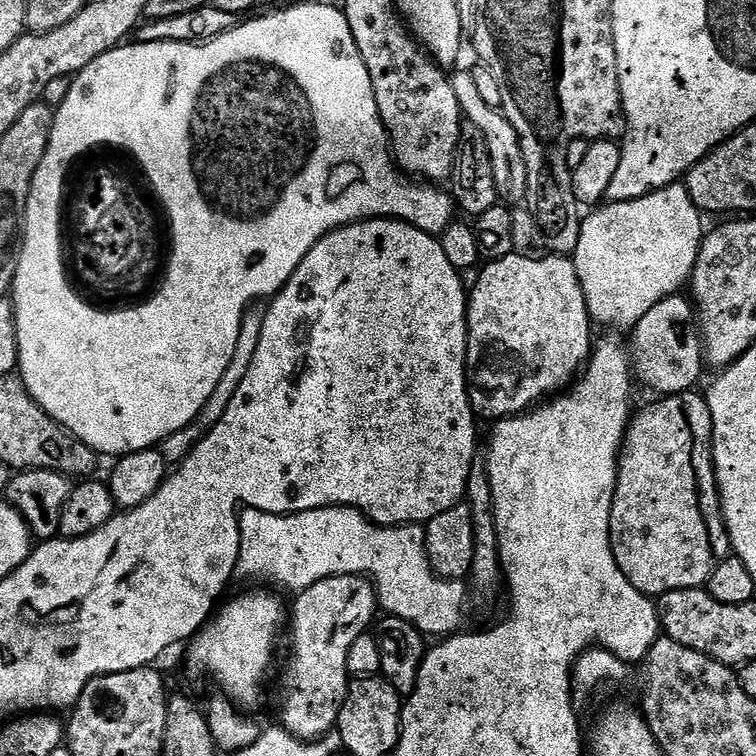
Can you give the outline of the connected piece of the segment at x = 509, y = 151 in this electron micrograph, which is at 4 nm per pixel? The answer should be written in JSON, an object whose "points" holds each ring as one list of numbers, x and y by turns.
{"points":[[456,70,451,73,450,79,454,86,454,98,458,98,463,119,467,123,478,126,482,138,486,138,486,147,490,149,490,166,494,166,494,186,497,197,505,205,520,206,526,201,526,158,522,158,522,146,518,142,518,130,510,126,510,122,504,117,500,108,486,106,482,99,482,93,474,82,472,72,460,72]]}

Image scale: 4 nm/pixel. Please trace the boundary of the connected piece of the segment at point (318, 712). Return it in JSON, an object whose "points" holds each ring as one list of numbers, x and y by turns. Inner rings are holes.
{"points":[[335,576,314,582,314,586,304,589,295,600,296,605,290,608,292,657,288,660,288,677,280,688,279,723,300,740,318,740,335,729,342,702,348,693,350,677,346,658,350,654,350,646,354,646,354,641,365,635,377,619,376,585,367,576]]}

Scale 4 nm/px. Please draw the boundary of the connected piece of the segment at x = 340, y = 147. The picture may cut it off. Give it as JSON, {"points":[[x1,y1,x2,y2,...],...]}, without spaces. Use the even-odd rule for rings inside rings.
{"points":[[296,4,293,8,284,8,281,12,272,12,269,16,260,16,257,20,245,19,238,27,232,28,226,34,214,38,205,44,183,44,182,42,154,42,142,44,128,42,119,48,102,54,102,58,94,58,90,66,86,66,76,73,70,86,70,94,55,109,56,120,52,123,50,142,46,146,46,154,38,166,38,170,32,179,32,194,30,203,24,211,25,217,32,216,32,248,28,244,21,243,18,248,16,261,16,277,12,283,10,299,16,311,16,329,18,330,18,354,20,362,18,375,24,382,24,388,34,398,34,402,54,422,58,422,67,432,73,432,86,446,90,446,101,457,112,456,119,458,147,448,156,448,166,438,170,438,175,432,182,431,187,424,193,424,197,414,206,406,210,394,214,394,214,386,222,382,222,374,226,374,226,366,230,366,230,358,234,358,234,346,238,346,238,330,242,326,244,313,248,306,265,298,271,298,282,291,286,282,298,270,302,258,310,254,310,250,326,234,334,230,344,228,347,224,357,224,359,220,379,220,381,218,395,218,403,220,406,224,412,224,418,230,428,232,434,237,439,237,457,219,458,209,456,201,452,198,451,191,433,186,428,182,417,182,407,175,401,174,393,159,388,143,388,133,384,130,384,123,378,114,378,102,374,98,374,86,370,82,370,70,366,70,366,62,362,62,362,54,358,54,358,46,354,42,354,34,350,34,350,22,346,22,343,11,332,4],[116,300,129,300,132,304,141,304,142,307,156,308,156,312,120,312,120,304]]}

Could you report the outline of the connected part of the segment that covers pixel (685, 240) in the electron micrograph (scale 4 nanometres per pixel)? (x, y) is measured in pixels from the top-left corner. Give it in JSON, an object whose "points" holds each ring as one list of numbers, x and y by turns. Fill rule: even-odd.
{"points":[[680,182,671,184,669,188,660,188,658,191,646,194,637,200,627,200,626,202,618,202,617,204,608,202,589,212,592,213,590,213,589,216,587,213,587,215,581,219,578,246,574,253,578,282,582,286,582,294,586,298,588,315,592,317,597,325,605,324,608,328,625,328,625,330,631,330,636,327,636,323,640,321,642,314,646,314,646,310,650,310,655,304,662,302,668,296,677,295,677,293,683,289,680,287,682,287,683,284,685,287,685,285,691,281,692,271,696,265,696,259,698,258,700,241,703,240,706,235,706,228,700,225,702,213,700,209,696,207,696,203,690,198,687,187]]}

